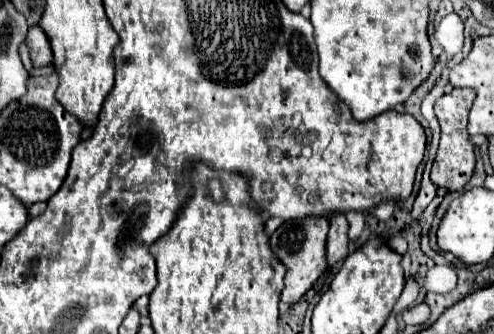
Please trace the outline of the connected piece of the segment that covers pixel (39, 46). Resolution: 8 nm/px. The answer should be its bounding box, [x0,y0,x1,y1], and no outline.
[25,27,53,67]

